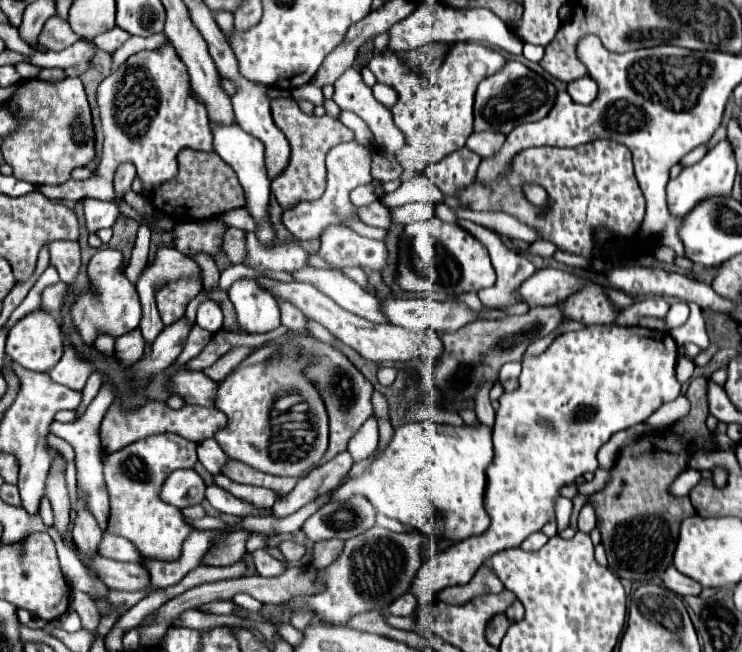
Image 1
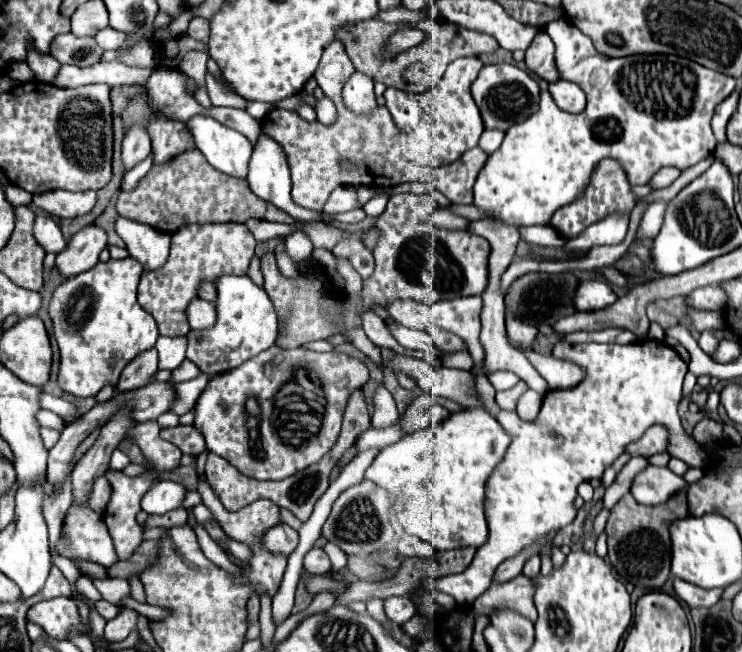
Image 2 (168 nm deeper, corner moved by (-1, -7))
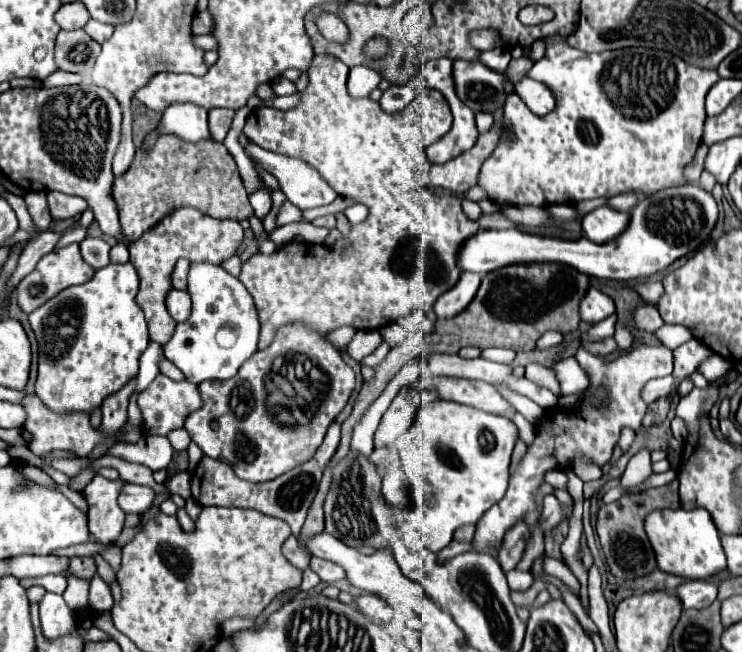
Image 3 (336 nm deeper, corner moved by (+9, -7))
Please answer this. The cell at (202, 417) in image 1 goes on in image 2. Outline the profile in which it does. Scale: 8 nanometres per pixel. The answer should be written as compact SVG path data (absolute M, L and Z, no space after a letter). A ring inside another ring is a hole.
M178 425L178 427L166 427L160 429L160 437L166 441L172 441L176 447L182 449L182 453L188 455L200 455L206 451L204 435L194 425Z

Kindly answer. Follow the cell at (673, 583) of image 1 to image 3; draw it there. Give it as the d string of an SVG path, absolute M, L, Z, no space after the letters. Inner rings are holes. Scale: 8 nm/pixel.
M686 581L676 589L676 593L680 595L684 609L704 609L716 601L718 583L714 583L714 581Z

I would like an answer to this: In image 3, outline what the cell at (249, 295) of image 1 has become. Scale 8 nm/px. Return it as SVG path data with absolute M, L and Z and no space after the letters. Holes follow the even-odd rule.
M190 263L188 291L170 289L166 295L166 309L178 321L172 339L162 347L168 361L172 361L190 383L206 379L226 381L234 377L240 365L256 351L260 327L254 301L238 277L226 273L220 265ZM190 293L190 295L188 295ZM192 297L192 311L190 311ZM186 315L190 315L186 319ZM186 319L184 323L180 323Z

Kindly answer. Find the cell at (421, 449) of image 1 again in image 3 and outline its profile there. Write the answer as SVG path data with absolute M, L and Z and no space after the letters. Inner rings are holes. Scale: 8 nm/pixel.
M432 401L420 405L410 431L406 431L394 443L394 447L400 453L404 473L410 477L410 485L414 491L414 515L418 515L416 529L430 551L442 551L452 541L452 535L458 527L478 523L478 519L502 499L508 489L508 465L516 439L518 427L506 417L492 415L476 407L458 405L454 401Z

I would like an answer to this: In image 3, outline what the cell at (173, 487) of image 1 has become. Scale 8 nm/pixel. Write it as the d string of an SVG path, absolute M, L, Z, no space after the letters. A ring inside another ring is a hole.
M124 483L120 495L118 495L118 505L124 513L142 513L146 511L152 501L154 501L154 491L144 485L132 485Z

